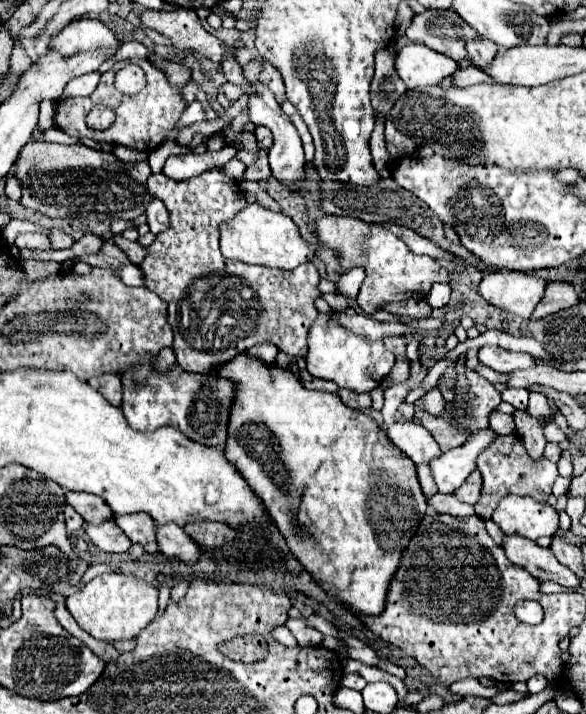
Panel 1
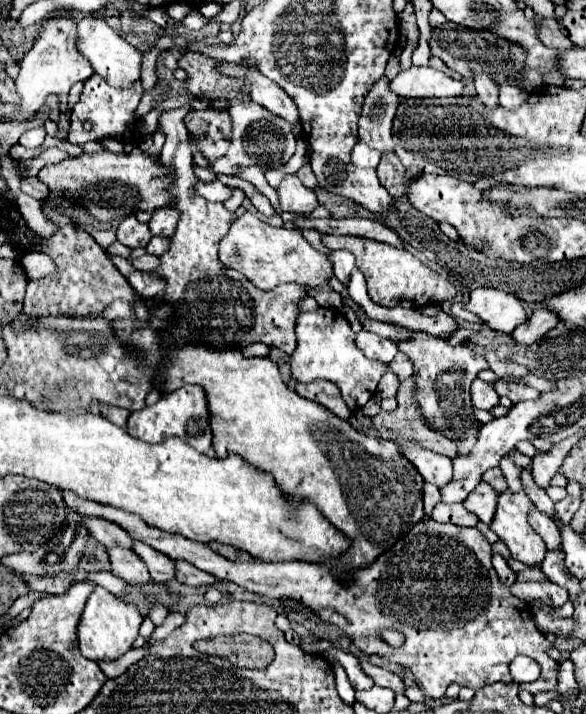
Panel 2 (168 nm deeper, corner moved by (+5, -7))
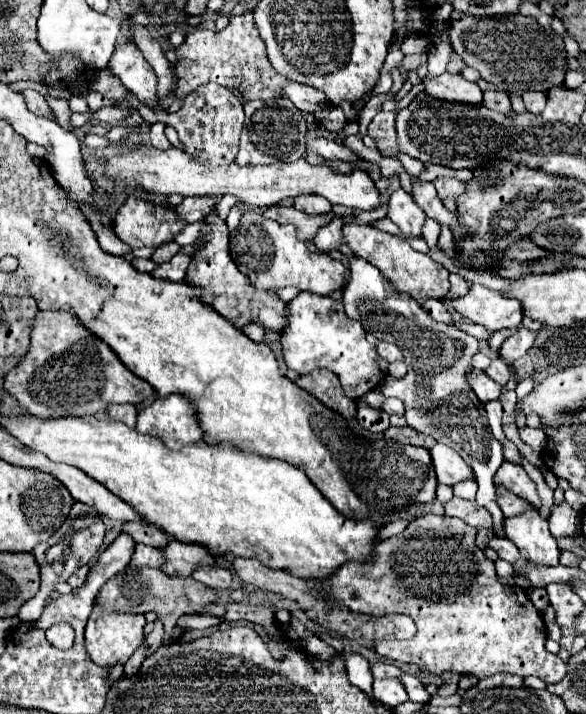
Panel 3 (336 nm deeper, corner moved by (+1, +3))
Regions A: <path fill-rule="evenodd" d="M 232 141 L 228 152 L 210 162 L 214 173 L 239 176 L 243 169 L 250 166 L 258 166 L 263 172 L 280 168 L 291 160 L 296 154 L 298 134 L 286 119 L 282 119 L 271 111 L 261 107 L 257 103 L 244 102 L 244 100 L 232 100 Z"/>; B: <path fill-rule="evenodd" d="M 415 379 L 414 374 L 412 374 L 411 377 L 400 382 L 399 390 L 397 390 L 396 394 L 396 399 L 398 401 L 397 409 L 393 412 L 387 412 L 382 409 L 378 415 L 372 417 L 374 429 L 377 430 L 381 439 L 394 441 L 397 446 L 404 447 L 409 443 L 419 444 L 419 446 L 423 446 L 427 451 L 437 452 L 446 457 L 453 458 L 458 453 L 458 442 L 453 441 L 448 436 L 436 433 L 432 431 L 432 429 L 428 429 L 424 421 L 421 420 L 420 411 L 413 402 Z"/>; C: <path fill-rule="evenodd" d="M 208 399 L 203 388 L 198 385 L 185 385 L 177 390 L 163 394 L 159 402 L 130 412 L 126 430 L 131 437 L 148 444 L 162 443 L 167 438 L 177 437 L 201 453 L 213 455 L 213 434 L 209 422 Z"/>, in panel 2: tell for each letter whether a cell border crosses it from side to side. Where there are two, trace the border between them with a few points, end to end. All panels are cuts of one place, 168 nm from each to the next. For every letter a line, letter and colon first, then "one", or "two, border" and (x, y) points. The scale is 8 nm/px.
A: one
B: one
C: one

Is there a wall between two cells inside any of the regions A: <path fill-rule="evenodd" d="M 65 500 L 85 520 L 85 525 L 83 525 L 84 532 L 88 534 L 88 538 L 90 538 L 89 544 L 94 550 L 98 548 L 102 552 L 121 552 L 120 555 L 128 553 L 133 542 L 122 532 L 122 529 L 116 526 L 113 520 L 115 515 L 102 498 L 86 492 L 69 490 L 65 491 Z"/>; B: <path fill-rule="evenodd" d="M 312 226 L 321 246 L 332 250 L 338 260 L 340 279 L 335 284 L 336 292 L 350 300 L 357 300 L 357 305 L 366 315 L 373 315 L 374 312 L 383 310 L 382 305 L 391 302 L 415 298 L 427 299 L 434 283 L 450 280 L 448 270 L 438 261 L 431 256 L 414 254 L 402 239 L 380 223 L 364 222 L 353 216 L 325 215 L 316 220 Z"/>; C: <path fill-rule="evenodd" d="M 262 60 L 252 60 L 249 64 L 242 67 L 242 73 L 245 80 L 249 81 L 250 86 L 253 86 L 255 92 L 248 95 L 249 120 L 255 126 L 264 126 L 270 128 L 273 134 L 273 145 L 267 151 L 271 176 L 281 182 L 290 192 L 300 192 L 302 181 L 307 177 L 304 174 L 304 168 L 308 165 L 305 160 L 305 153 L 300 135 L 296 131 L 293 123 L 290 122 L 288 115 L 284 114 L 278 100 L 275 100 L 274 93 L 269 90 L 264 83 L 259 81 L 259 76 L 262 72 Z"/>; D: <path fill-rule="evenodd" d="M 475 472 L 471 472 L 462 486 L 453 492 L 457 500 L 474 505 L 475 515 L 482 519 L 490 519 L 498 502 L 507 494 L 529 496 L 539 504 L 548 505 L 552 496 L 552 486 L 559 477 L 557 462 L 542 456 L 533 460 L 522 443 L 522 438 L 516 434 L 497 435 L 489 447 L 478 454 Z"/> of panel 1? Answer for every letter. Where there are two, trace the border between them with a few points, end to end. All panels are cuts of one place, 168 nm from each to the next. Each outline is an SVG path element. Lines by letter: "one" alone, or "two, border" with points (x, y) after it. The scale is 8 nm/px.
A: two, border (112, 519), (106, 519), (96, 524), (91, 522), (85, 523)
B: two, border (340, 275), (356, 266), (364, 271), (357, 299)
C: one
D: two, border (477, 468), (481, 477), (481, 487), (475, 504)

